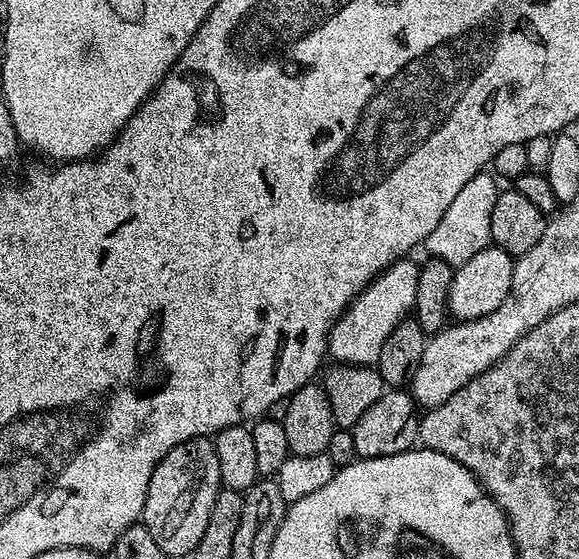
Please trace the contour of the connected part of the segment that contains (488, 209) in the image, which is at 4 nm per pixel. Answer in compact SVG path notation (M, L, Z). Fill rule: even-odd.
M484 172L473 176L473 180L469 180L469 184L461 187L461 192L457 192L456 198L449 203L445 216L441 216L441 221L437 223L437 228L429 232L425 243L427 254L457 268L473 260L477 252L492 245L493 204L497 204L497 196L500 192L501 186L494 173Z

